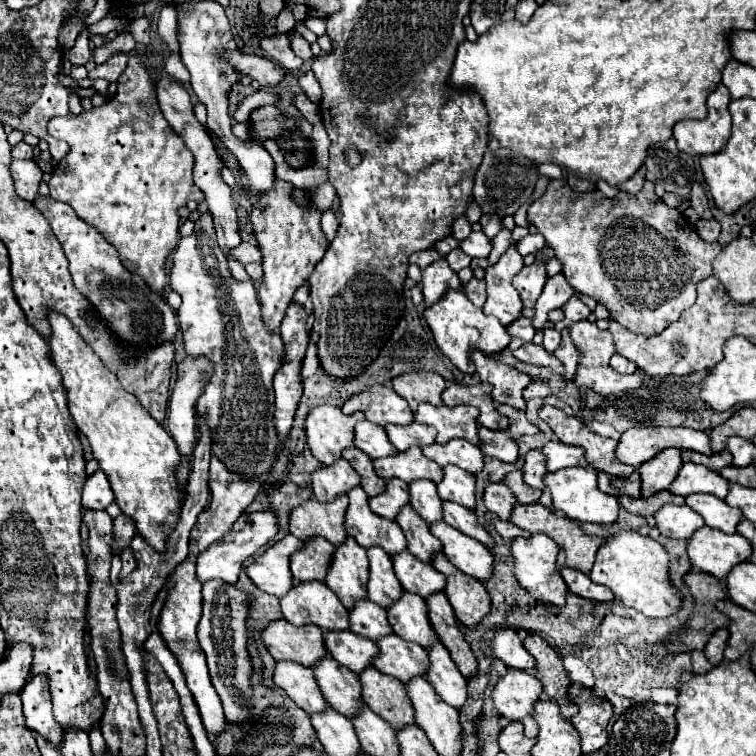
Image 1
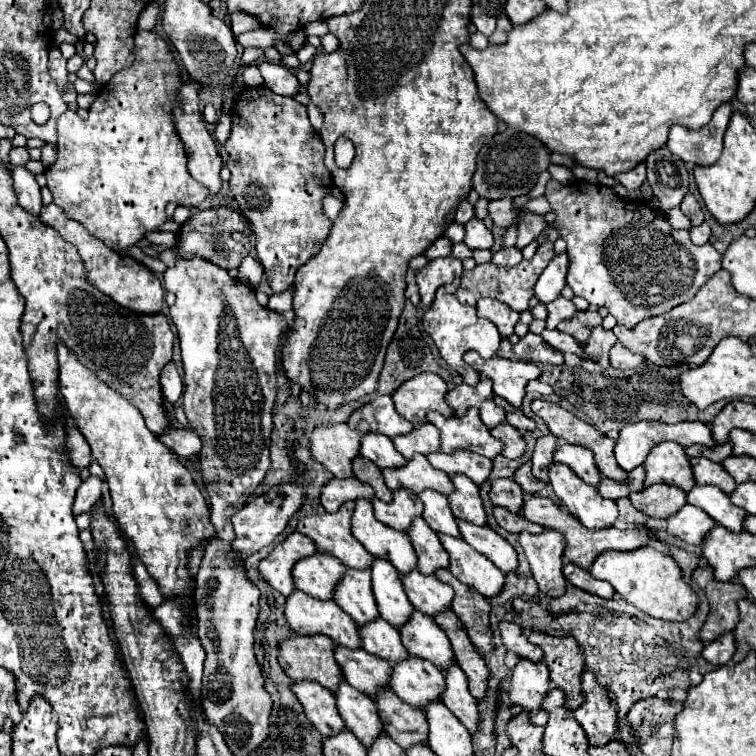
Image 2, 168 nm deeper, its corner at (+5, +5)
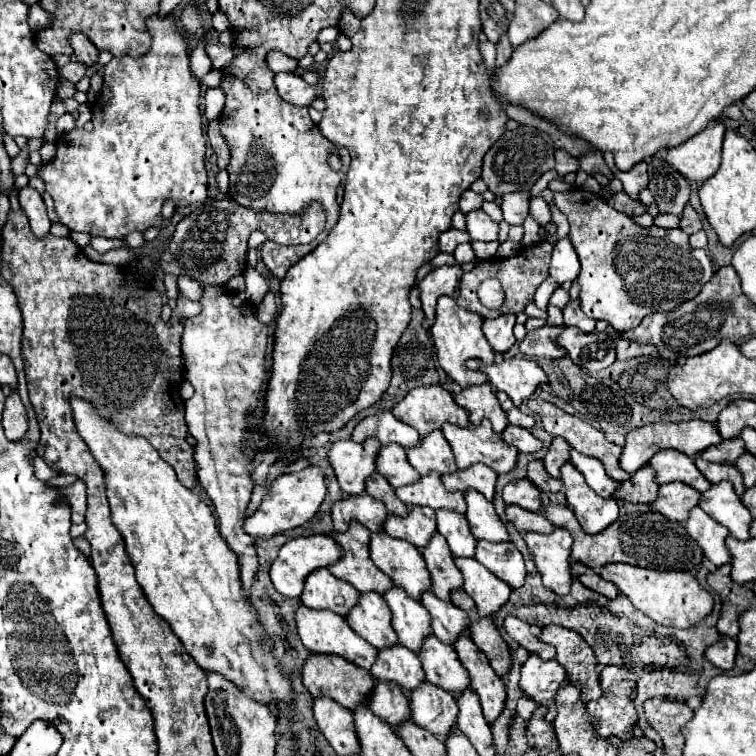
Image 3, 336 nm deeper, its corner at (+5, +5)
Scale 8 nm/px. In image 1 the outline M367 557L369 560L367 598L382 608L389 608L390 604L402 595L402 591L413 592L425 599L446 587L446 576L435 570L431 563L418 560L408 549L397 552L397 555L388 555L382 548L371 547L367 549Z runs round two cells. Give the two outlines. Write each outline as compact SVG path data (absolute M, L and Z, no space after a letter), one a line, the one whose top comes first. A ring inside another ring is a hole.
M379 547L367 549L369 560L369 580L367 583L367 598L382 608L402 595L402 586L396 578L391 555Z
M408 549L391 555L393 569L403 591L413 592L422 599L441 592L446 587L446 576L431 563L418 560Z

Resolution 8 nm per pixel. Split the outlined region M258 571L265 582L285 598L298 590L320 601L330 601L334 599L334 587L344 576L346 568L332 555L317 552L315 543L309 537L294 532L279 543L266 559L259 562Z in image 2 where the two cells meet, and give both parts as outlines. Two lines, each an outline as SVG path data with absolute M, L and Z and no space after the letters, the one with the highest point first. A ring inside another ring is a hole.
M294 532L279 543L266 559L259 562L258 571L270 587L286 598L296 590L292 574L295 565L316 552L313 540L302 533Z
M316 552L312 557L298 561L292 574L296 590L304 591L307 595L320 601L330 601L334 599L334 587L338 585L345 572L346 568L337 558L327 553Z

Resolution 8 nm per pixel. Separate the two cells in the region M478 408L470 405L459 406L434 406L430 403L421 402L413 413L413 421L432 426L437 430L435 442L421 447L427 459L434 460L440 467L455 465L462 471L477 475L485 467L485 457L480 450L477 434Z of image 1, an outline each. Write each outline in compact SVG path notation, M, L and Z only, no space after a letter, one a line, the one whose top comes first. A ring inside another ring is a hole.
M421 402L413 413L413 421L432 426L437 430L435 442L446 444L454 438L468 440L479 445L477 434L478 408L470 405L434 406Z
M454 438L446 444L433 444L421 447L427 459L434 460L440 467L455 465L462 471L477 475L485 467L485 457L479 445L474 445L468 440Z

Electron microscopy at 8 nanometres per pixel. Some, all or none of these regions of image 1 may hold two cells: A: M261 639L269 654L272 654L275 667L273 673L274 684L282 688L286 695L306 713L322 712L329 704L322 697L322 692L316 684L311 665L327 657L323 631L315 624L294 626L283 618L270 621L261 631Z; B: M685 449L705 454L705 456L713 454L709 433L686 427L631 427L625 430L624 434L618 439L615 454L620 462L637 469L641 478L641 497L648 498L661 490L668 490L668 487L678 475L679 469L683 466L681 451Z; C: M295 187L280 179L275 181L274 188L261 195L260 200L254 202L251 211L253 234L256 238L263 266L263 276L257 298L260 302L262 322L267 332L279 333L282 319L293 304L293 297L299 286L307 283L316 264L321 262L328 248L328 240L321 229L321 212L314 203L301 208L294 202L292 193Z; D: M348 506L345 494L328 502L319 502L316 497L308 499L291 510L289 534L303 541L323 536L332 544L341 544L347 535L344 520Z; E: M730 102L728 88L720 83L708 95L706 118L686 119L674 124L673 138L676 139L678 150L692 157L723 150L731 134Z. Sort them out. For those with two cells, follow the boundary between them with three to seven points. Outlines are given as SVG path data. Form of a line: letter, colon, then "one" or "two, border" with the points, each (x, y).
A: two, border (275, 661), (277, 659), (291, 659), (310, 667)
B: two, border (680, 451), (676, 447), (667, 447), (642, 462), (636, 468)
C: one
D: one
E: one

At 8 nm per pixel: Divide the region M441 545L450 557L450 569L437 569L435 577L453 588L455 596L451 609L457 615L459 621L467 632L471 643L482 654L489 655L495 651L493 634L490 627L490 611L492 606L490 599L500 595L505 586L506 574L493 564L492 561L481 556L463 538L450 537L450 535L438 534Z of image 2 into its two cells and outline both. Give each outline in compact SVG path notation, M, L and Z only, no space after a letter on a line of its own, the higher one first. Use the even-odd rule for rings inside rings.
M438 534L441 545L450 557L450 570L461 583L474 589L485 599L500 595L505 586L506 574L481 556L463 538Z
M437 569L435 577L453 588L455 596L451 609L467 632L471 643L482 654L489 655L495 651L493 634L490 627L490 600L470 588L451 573L450 569Z

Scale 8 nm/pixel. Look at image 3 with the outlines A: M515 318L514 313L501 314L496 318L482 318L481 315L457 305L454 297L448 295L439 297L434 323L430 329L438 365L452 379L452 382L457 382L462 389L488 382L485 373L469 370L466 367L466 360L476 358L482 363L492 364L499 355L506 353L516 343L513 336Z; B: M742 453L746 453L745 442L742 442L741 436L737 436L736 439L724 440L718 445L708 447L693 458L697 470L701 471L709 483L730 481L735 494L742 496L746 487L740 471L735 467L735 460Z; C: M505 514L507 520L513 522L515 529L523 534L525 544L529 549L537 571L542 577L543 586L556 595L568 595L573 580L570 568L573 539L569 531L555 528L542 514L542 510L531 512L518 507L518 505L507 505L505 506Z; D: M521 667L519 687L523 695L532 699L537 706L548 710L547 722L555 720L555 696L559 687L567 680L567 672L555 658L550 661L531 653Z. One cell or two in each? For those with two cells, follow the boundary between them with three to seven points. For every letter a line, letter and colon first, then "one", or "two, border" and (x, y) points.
A: two, border (483, 318), (481, 330), (488, 344), (498, 355)
B: two, border (697, 455), (711, 462), (734, 464)
C: two, border (556, 528), (549, 533), (527, 531), (523, 535)
D: one

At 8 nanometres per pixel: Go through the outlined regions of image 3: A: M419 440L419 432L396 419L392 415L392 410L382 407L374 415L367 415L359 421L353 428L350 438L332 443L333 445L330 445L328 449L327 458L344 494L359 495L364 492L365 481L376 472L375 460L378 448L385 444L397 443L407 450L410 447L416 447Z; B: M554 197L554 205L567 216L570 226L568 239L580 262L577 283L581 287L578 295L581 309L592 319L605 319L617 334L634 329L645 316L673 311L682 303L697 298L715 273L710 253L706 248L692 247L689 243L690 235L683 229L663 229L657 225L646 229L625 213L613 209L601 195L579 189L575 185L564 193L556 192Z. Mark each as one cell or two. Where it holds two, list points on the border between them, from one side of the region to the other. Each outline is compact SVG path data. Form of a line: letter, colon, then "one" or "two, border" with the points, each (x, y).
A: two, border (349, 438), (362, 441), (368, 435), (372, 435), (382, 444)
B: one

